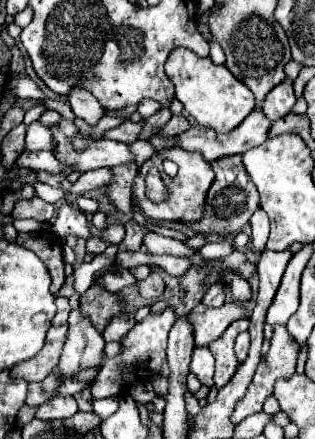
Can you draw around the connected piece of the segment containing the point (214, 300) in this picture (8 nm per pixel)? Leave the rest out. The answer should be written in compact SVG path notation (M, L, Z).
M219 283L211 285L203 297L203 303L209 307L221 307L225 303L225 285L219 285Z

